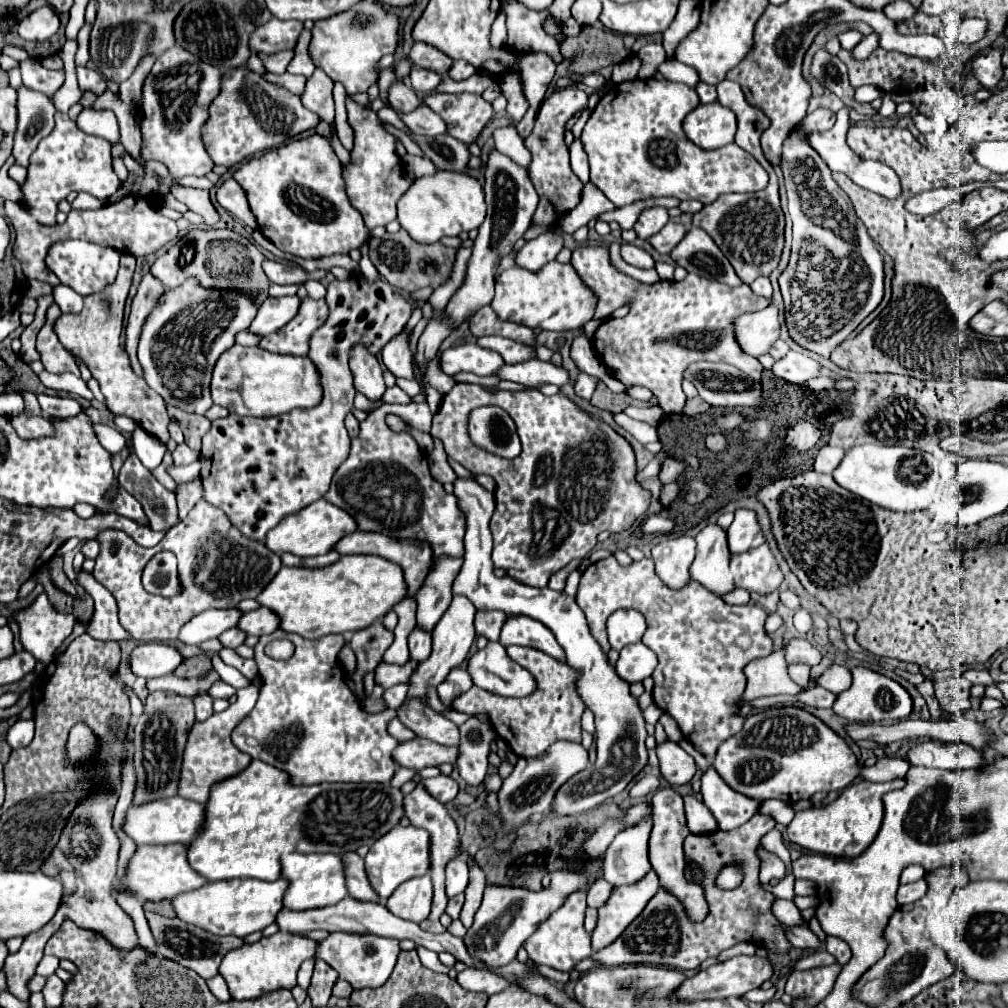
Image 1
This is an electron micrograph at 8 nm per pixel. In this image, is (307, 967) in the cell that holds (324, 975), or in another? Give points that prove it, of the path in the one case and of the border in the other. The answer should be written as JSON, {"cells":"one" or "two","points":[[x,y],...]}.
{"cells":"two","points":[[306,990],[309,988],[312,979],[315,960]]}

